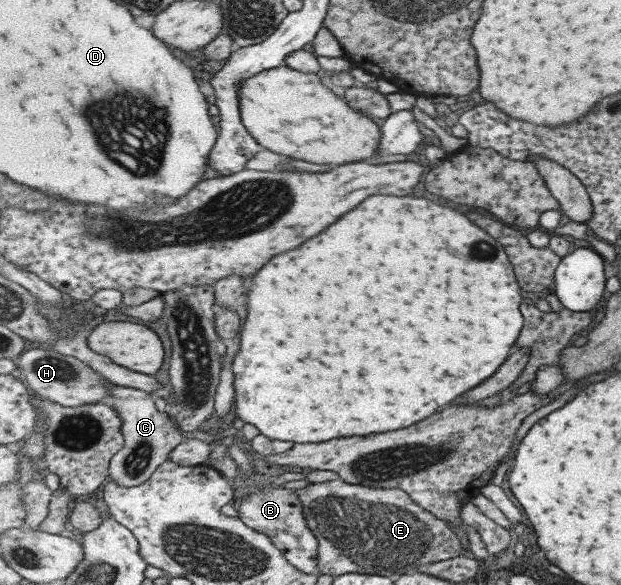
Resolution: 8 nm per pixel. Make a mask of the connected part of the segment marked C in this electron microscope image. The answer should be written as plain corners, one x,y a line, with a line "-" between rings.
112,383
109,386
109,396
110,405
117,409
124,420
122,429
125,435
125,446
113,458
110,477
112,482
118,482
126,488
139,486
146,483
162,464
169,461
170,453
185,441
186,436
176,430
172,416
166,410
160,412
156,408
155,396
149,392

